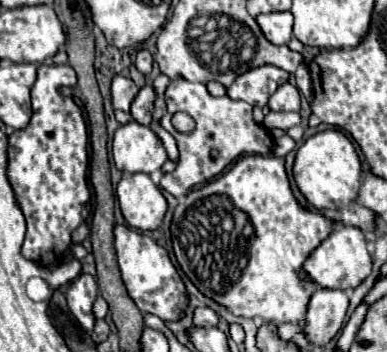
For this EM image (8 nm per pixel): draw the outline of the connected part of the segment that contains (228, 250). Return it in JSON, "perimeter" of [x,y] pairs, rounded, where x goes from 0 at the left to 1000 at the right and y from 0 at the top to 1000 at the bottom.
{"perimeter":[[[630,440],[579,497],[460,571],[439,656],[470,770],[532,844],[620,901],[786,923],[796,855],[822,821],[796,804],[786,747],[858,645],[858,622],[765,571],[729,446]]]}

